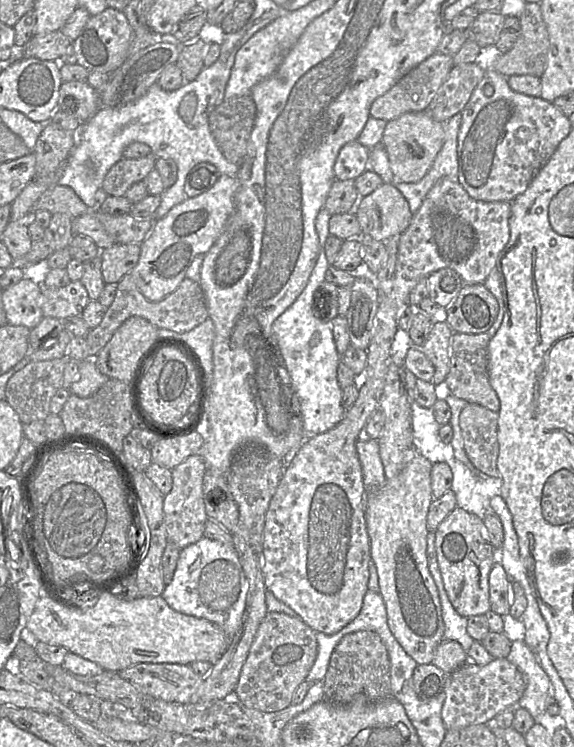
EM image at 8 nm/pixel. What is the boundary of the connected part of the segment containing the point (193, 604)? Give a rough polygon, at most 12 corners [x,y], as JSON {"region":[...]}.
{"region":[[233,543],[181,549],[161,596],[231,640],[248,587]]}

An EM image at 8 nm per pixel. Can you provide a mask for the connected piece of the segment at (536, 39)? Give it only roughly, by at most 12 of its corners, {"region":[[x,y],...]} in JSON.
{"region":[[526,3],[521,35],[494,70],[540,77],[550,41],[539,3]]}

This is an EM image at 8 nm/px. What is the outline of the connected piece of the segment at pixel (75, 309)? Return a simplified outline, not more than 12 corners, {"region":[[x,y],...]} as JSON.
{"region":[[80,281],[43,288],[44,317],[82,317],[90,302]]}

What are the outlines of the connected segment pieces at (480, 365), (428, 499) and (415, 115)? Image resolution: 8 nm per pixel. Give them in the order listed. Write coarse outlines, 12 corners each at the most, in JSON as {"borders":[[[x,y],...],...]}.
{"borders":[[[454,332],[444,382],[453,396],[498,412],[490,339]],[[432,463],[366,492],[388,626],[418,665],[444,639],[430,574]],[[425,110],[387,122],[381,144],[395,182],[432,167],[444,123]]]}

